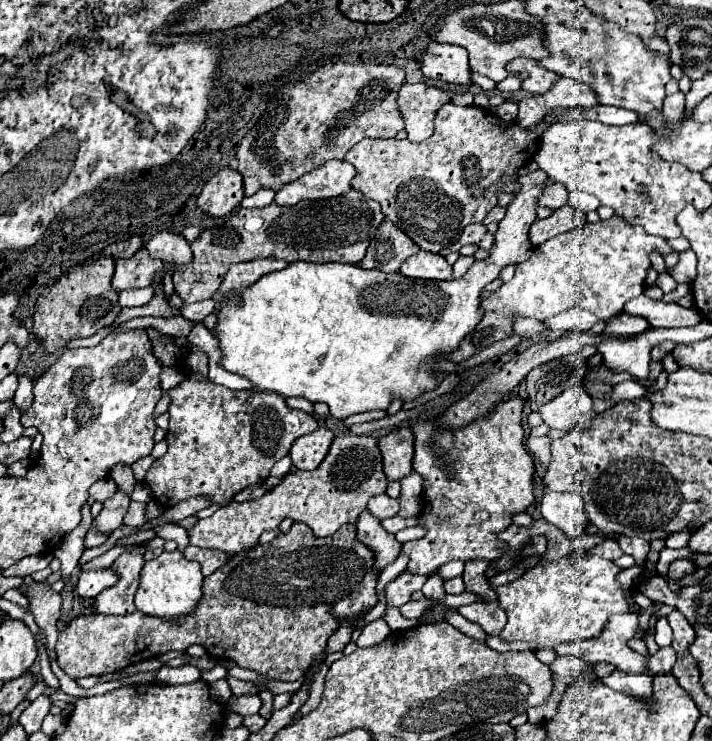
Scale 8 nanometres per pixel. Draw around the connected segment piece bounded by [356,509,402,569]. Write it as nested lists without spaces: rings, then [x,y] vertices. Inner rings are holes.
[[[364,509],[358,515],[356,529],[358,529],[358,539],[364,545],[368,545],[372,551],[376,551],[376,567],[378,569],[384,569],[400,553],[402,545],[396,541],[396,537],[392,533],[382,529],[380,521],[368,509]]]

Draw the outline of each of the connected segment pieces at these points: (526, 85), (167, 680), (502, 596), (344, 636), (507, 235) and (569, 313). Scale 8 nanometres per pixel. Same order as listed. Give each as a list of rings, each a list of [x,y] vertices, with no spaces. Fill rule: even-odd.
[[[512,59],[506,65],[508,73],[528,73],[528,77],[522,81],[522,91],[528,91],[532,95],[538,95],[542,91],[550,89],[550,83],[554,83],[554,79],[558,79],[558,75],[554,75],[552,71],[546,71],[544,67],[538,67],[538,63],[534,59]]]
[[[180,665],[180,667],[162,667],[154,673],[154,679],[164,685],[182,685],[194,683],[200,679],[200,669],[194,665]]]
[[[562,557],[558,563],[546,563],[542,567],[534,567],[526,571],[522,577],[510,581],[508,585],[500,585],[496,589],[498,603],[508,615],[508,623],[502,631],[504,641],[534,641],[538,649],[552,649],[558,643],[564,641],[582,641],[598,637],[604,629],[604,623],[610,615],[616,613],[628,613],[628,599],[624,597],[624,591],[620,583],[616,581],[618,567],[612,561],[606,561],[602,557],[586,557],[582,563],[572,563],[568,557]]]
[[[350,623],[350,627],[340,627],[332,637],[330,637],[330,643],[326,647],[326,653],[332,653],[332,651],[344,651],[344,647],[350,643],[350,633],[354,631],[356,623]]]
[[[534,171],[518,177],[522,191],[508,205],[506,217],[500,221],[494,233],[494,245],[488,251],[486,261],[476,261],[462,279],[450,281],[422,281],[406,279],[400,273],[384,273],[378,269],[366,271],[360,265],[342,263],[306,263],[294,261],[286,269],[268,273],[254,285],[244,287],[236,297],[230,293],[226,301],[218,303],[214,313],[218,321],[214,325],[214,337],[218,339],[222,359],[220,367],[250,379],[262,391],[272,391],[288,397],[304,397],[312,403],[322,401],[330,407],[330,415],[336,419],[346,419],[356,413],[388,409],[392,397],[400,401],[410,401],[426,391],[438,387],[434,381],[434,355],[438,351],[454,351],[458,343],[478,325],[482,319],[480,311],[480,291],[498,277],[506,265],[524,263],[532,255],[532,243],[528,239],[528,229],[532,219],[536,219],[534,199],[542,193],[542,183],[546,181],[544,171]]]
[[[570,307],[554,317],[548,317],[544,321],[540,321],[547,326],[550,331],[562,330],[566,331],[576,330],[578,333],[589,331],[598,321],[605,319],[598,319],[590,311],[586,309],[576,310],[576,307]]]

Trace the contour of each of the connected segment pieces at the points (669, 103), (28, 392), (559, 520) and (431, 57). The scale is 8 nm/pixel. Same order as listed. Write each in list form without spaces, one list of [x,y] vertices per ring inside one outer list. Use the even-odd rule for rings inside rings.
[[[678,91],[674,95],[666,95],[662,113],[666,115],[668,123],[680,123],[684,117],[684,93]]]
[[[24,373],[24,375],[18,375],[18,391],[14,395],[14,401],[20,409],[28,409],[32,405],[32,379]]]
[[[548,491],[542,499],[542,517],[558,527],[568,539],[580,539],[586,533],[584,501],[574,493],[552,493]]]
[[[428,43],[420,59],[420,71],[428,79],[440,79],[446,83],[470,83],[470,67],[466,63],[466,51],[454,45]]]

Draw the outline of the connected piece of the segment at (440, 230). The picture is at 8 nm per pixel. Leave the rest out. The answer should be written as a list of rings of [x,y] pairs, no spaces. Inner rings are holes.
[[[446,103],[436,115],[434,135],[426,141],[412,143],[408,139],[362,139],[354,149],[350,149],[350,153],[346,153],[344,159],[356,167],[356,175],[350,183],[352,189],[378,201],[384,217],[400,227],[420,249],[440,253],[444,247],[460,239],[466,225],[482,223],[486,219],[488,211],[498,205],[498,193],[518,193],[518,181],[506,183],[504,177],[514,175],[534,157],[542,133],[542,125],[522,129],[516,121],[502,121],[486,109]]]

